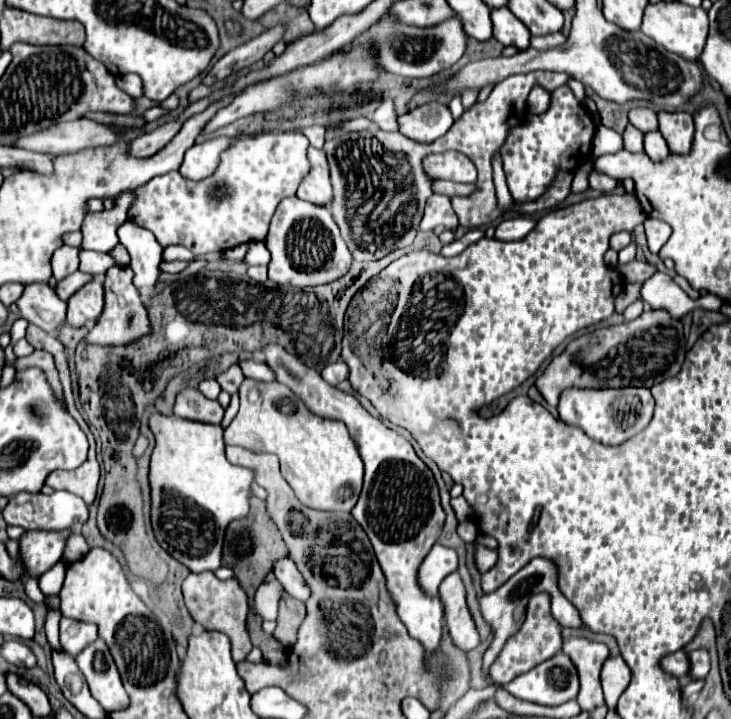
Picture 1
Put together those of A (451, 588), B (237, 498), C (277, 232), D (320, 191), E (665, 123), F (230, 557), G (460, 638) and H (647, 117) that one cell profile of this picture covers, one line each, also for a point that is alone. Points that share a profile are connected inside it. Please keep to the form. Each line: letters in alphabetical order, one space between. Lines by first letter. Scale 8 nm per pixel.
A G
B
C
D
E
F
H

